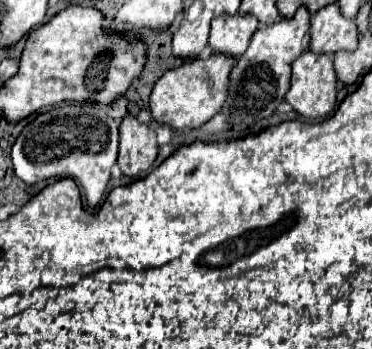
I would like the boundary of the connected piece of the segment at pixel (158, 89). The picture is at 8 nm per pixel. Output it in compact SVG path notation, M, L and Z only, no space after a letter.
M212 54L208 60L196 58L184 62L178 68L170 68L162 74L162 78L154 84L150 94L150 110L156 122L166 122L174 130L182 128L198 128L208 122L226 102L230 88L230 72L236 66L236 58L224 54Z

